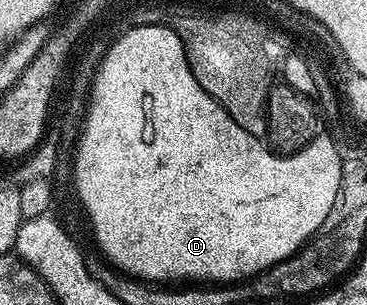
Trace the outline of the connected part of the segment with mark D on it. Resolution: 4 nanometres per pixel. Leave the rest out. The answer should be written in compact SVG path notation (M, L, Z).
M145 25L144 27L131 28L111 44L104 55L102 62L99 63L95 73L94 83L91 84L89 94L89 106L85 112L85 122L81 128L81 134L78 138L78 146L75 153L75 169L73 178L73 187L77 192L79 190L79 199L83 202L83 207L87 210L87 215L91 218L91 231L95 234L95 243L100 247L102 258L110 263L112 267L120 270L125 275L131 276L132 279L141 279L152 285L183 285L190 281L195 285L222 285L224 283L238 283L245 279L254 279L263 274L272 267L277 261L287 259L294 255L311 235L319 228L319 226L327 220L329 213L335 204L335 198L339 192L341 185L341 169L343 168L343 159L340 158L331 136L327 133L316 134L311 142L307 143L295 154L278 154L260 136L245 133L245 129L241 129L241 125L237 125L237 121L233 121L233 117L229 117L229 113L225 113L225 109L215 98L209 93L205 93L205 89L201 89L198 79L193 77L193 73L189 69L189 61L187 54L183 48L182 41L177 37L177 33L171 28L165 28L161 25Z

